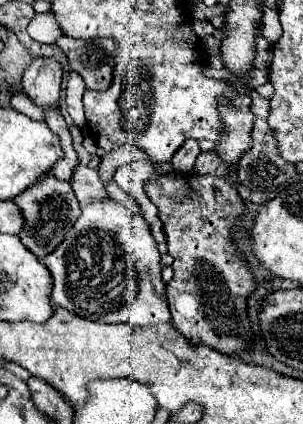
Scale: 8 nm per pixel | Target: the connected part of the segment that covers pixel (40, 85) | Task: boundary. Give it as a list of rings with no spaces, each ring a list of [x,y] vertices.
[[[42,56],[34,58],[22,76],[22,88],[26,96],[40,108],[48,106],[58,108],[60,82],[62,64],[56,64],[56,60],[44,60]]]

